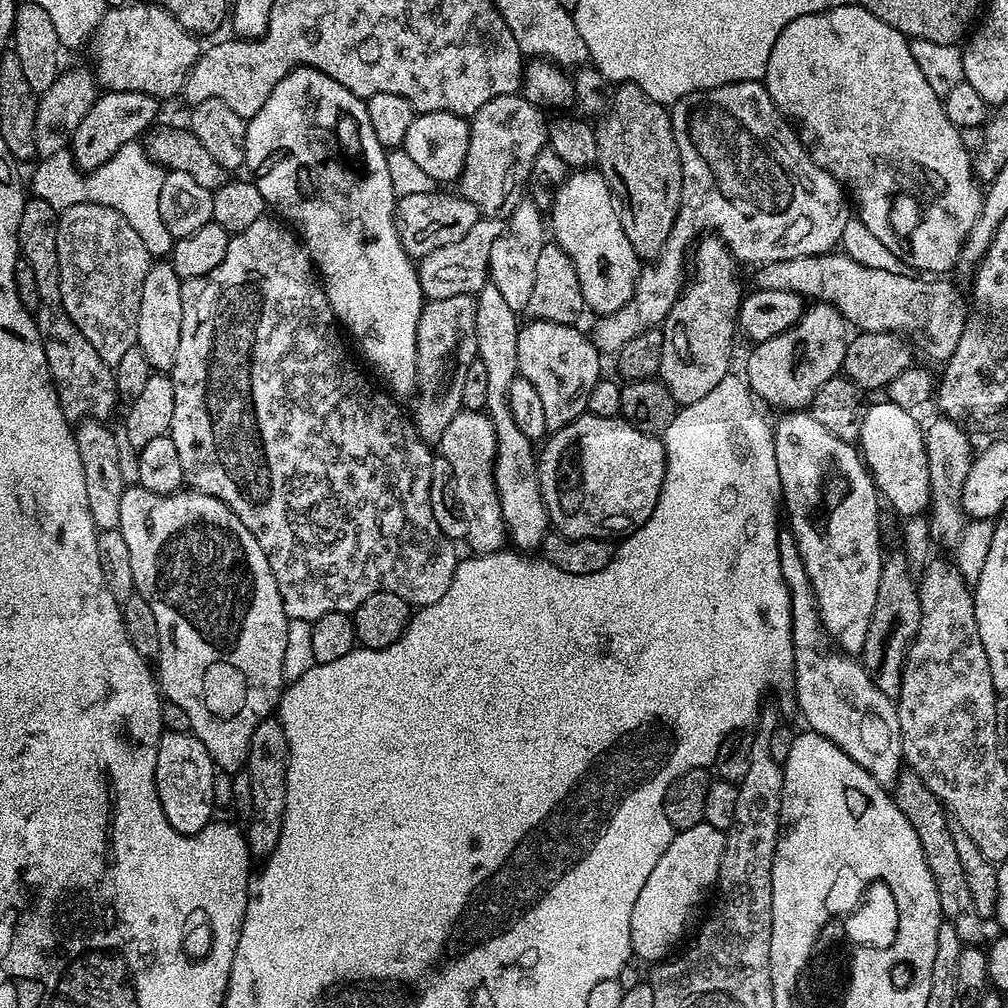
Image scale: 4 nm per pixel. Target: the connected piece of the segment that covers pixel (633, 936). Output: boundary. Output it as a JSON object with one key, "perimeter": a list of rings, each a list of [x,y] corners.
{"perimeter":[[[695,824],[677,831],[670,846],[656,858],[654,870],[648,872],[646,886],[642,886],[638,902],[634,902],[634,914],[630,914],[630,946],[637,961],[663,961],[669,955],[667,952],[683,938],[696,907],[707,892],[709,895],[720,876],[725,839],[725,833],[714,826]]]}

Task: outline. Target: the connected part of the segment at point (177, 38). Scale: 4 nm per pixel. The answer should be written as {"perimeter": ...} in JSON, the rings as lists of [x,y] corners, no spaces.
{"perimeter":[[[125,2],[121,8],[109,7],[100,20],[95,32],[92,33],[90,49],[96,59],[94,75],[101,89],[110,92],[141,92],[157,98],[181,95],[186,78],[196,64],[202,51],[197,37],[187,32],[178,21],[168,13],[168,9],[160,7],[159,3],[132,4]]]}

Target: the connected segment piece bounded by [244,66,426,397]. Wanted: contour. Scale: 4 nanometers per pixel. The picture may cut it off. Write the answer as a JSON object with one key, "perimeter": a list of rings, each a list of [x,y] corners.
{"perimeter":[[[301,66],[294,69],[293,72],[288,72],[286,78],[282,78],[282,82],[278,82],[278,86],[274,86],[274,90],[270,90],[270,98],[266,98],[266,102],[262,105],[262,110],[258,110],[258,114],[254,114],[247,120],[244,129],[244,168],[247,171],[252,171],[251,179],[258,186],[258,194],[262,194],[265,205],[269,209],[277,208],[281,212],[279,215],[291,225],[295,235],[302,241],[304,249],[308,252],[308,257],[312,259],[315,271],[322,277],[322,287],[328,296],[328,305],[332,308],[333,317],[339,321],[343,331],[349,337],[352,335],[356,339],[356,344],[364,351],[365,358],[380,371],[381,378],[388,383],[387,391],[397,397],[411,397],[416,388],[416,331],[418,330],[418,318],[424,309],[426,297],[424,291],[420,289],[417,265],[414,263],[413,257],[406,254],[406,250],[398,238],[396,230],[396,201],[398,197],[394,186],[390,186],[390,170],[386,170],[387,157],[388,152],[378,142],[378,138],[374,138],[374,126],[370,126],[367,103],[361,97],[350,94],[350,90],[346,90],[346,86],[334,82],[334,78],[322,74],[316,68],[307,66]]]}

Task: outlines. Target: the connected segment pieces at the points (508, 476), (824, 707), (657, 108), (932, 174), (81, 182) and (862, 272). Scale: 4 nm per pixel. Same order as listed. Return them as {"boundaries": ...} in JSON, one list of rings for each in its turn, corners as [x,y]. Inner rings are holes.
{"boundaries":[[[[491,284],[484,287],[474,296],[476,302],[476,355],[486,366],[486,409],[496,431],[496,489],[500,495],[500,505],[504,522],[508,530],[508,540],[513,549],[528,554],[531,548],[539,549],[544,537],[550,531],[548,511],[544,505],[544,496],[540,492],[540,469],[538,456],[534,451],[533,441],[518,430],[518,422],[510,414],[508,391],[510,382],[518,375],[518,334],[521,325],[516,324],[518,313],[510,310],[502,294]],[[533,448],[533,452],[532,452]]],[[[791,531],[779,533],[776,554],[782,562],[784,587],[790,596],[794,693],[796,704],[808,723],[805,725],[834,742],[834,746],[854,758],[854,762],[858,762],[858,766],[866,769],[878,783],[887,788],[893,787],[904,766],[901,723],[893,697],[878,690],[863,663],[837,650],[824,631],[814,590],[806,574],[806,562],[802,562],[802,554]]],[[[621,83],[617,92],[613,91],[606,111],[599,117],[595,125],[597,156],[595,163],[602,179],[608,184],[612,192],[612,199],[616,201],[615,214],[626,238],[630,240],[637,257],[653,260],[659,256],[665,246],[666,238],[676,221],[680,209],[680,195],[682,194],[682,170],[678,158],[678,146],[674,142],[672,133],[672,118],[665,105],[658,104],[645,95],[641,88],[633,84]]],[[[846,2],[842,6],[827,8],[824,12],[802,14],[802,18],[794,18],[794,22],[787,24],[782,34],[778,34],[770,50],[770,58],[764,67],[762,83],[770,94],[774,106],[780,111],[780,115],[795,122],[801,129],[804,127],[812,135],[803,137],[808,155],[812,157],[815,164],[826,169],[841,186],[847,189],[854,201],[855,211],[856,208],[860,211],[857,212],[858,218],[864,223],[866,230],[870,230],[870,234],[874,234],[874,238],[878,238],[878,242],[882,242],[882,246],[886,246],[890,254],[900,259],[901,265],[908,267],[909,264],[912,267],[909,269],[920,274],[948,274],[952,267],[957,267],[964,239],[970,234],[970,226],[974,226],[978,218],[980,207],[984,205],[984,197],[976,173],[972,171],[973,153],[962,142],[961,129],[955,128],[950,118],[946,118],[942,97],[930,86],[930,82],[926,82],[922,70],[918,70],[909,37],[902,35],[882,18],[870,14],[870,10],[866,10],[859,2]]],[[[133,142],[122,146],[114,158],[87,174],[81,172],[64,154],[45,156],[39,162],[41,164],[32,172],[32,188],[30,184],[30,192],[35,199],[48,202],[57,210],[75,204],[110,206],[110,210],[118,210],[118,214],[130,222],[130,227],[138,233],[138,238],[142,238],[153,258],[164,258],[171,253],[174,239],[158,214],[158,194],[162,194],[166,172],[148,156],[143,143]]],[[[833,250],[822,256],[799,256],[789,260],[772,260],[769,264],[759,265],[755,269],[756,288],[766,290],[786,290],[796,292],[798,295],[819,298],[832,307],[837,308],[849,325],[860,332],[895,332],[909,334],[916,332],[914,344],[919,347],[932,360],[946,362],[954,354],[960,335],[964,333],[966,319],[964,320],[964,300],[960,292],[948,281],[948,278],[921,278],[916,274],[904,276],[903,271],[891,272],[890,270],[874,270],[870,266],[862,266],[854,262],[854,258],[845,256],[843,251]]]]}

